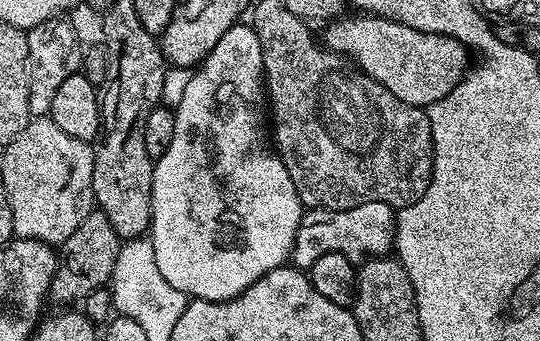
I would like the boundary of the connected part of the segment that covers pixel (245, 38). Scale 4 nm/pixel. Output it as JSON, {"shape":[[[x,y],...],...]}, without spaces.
{"shape":[[[236,24],[216,40],[216,48],[208,52],[208,56],[191,73],[188,89],[184,91],[184,100],[174,110],[176,116],[176,132],[172,135],[172,144],[168,144],[168,152],[160,156],[154,163],[152,176],[152,220],[148,237],[152,248],[156,252],[156,264],[164,275],[164,280],[172,284],[180,292],[184,292],[191,299],[203,298],[209,302],[226,302],[230,298],[243,294],[260,276],[272,272],[278,266],[287,265],[290,253],[296,240],[298,225],[304,213],[300,196],[296,192],[296,184],[292,184],[292,176],[288,176],[288,168],[284,168],[281,157],[272,149],[271,139],[262,131],[262,125],[268,122],[268,94],[264,89],[264,75],[262,73],[262,49],[260,40],[256,36],[253,25]]]}

